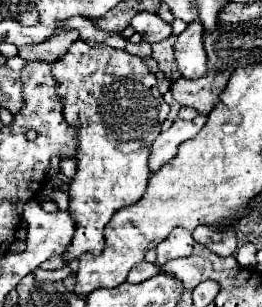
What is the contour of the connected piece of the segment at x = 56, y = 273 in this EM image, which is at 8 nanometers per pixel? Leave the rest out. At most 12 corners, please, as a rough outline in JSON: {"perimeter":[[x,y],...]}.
{"perimeter":[[68,265],[57,270],[37,268],[37,281],[61,281],[71,274]]}

